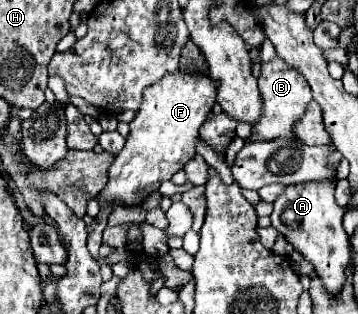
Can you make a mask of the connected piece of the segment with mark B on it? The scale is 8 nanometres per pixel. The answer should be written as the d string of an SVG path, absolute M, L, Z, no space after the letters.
M275 57L269 63L261 65L259 75L259 91L263 99L263 117L253 129L253 135L249 141L269 141L275 137L295 137L293 135L293 123L303 115L307 103L311 101L311 87L307 87L307 81L299 71L293 67L287 67L279 57Z

